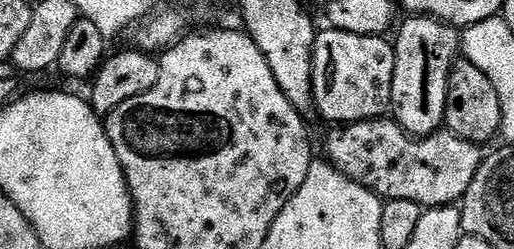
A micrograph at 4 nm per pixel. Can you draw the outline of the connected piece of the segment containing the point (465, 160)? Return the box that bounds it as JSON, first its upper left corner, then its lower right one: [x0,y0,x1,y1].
[326,119,483,210]

